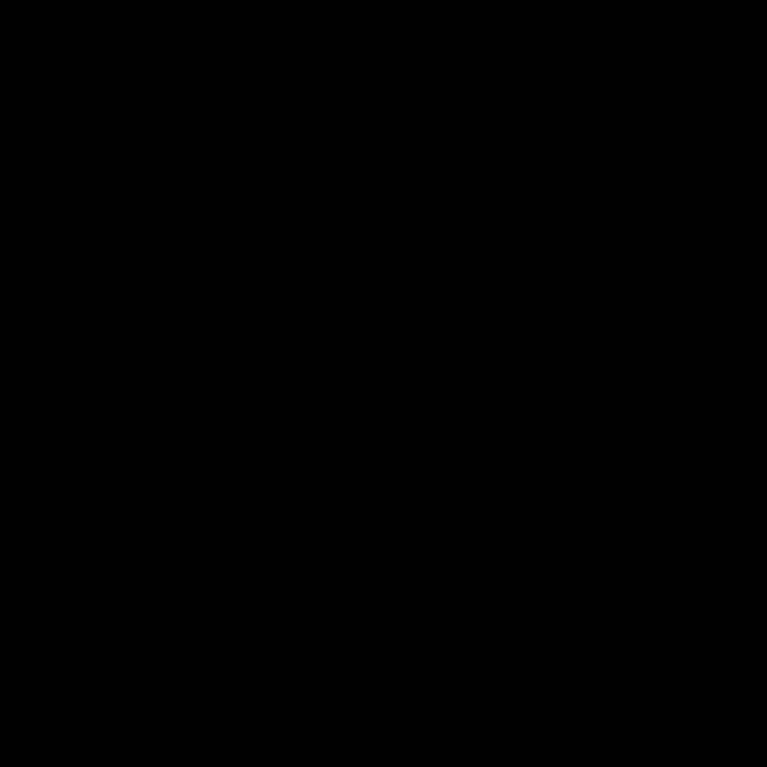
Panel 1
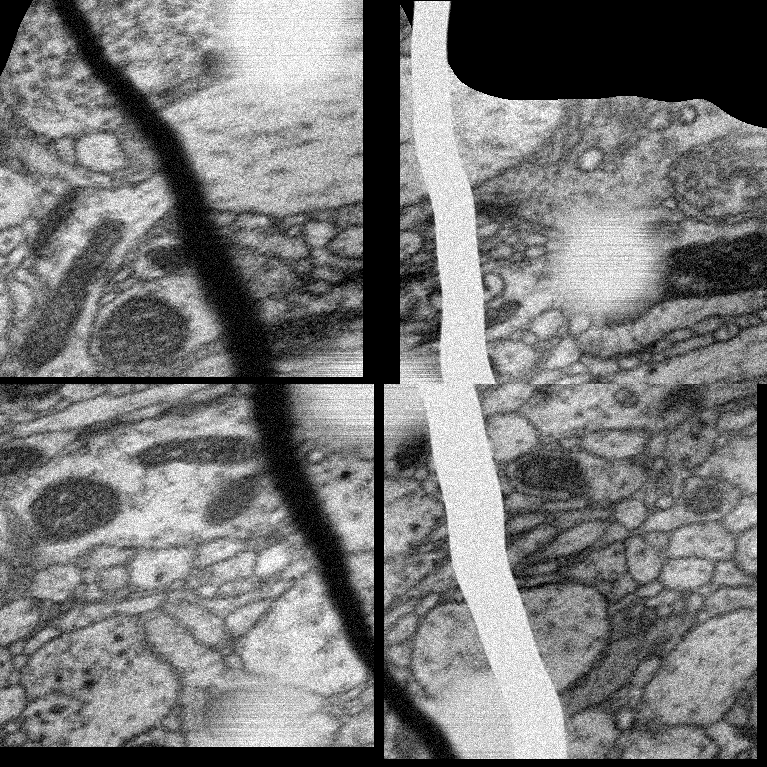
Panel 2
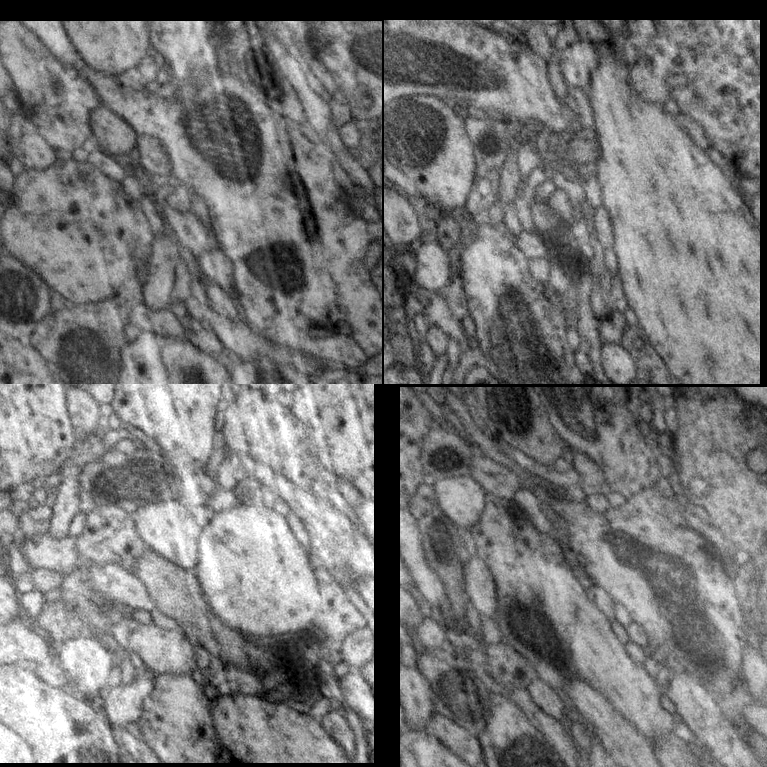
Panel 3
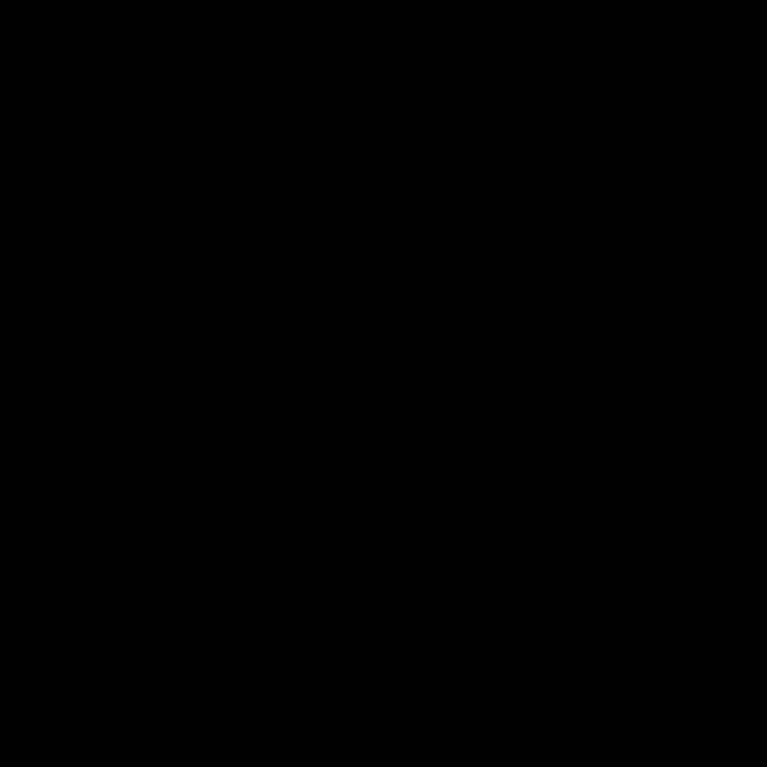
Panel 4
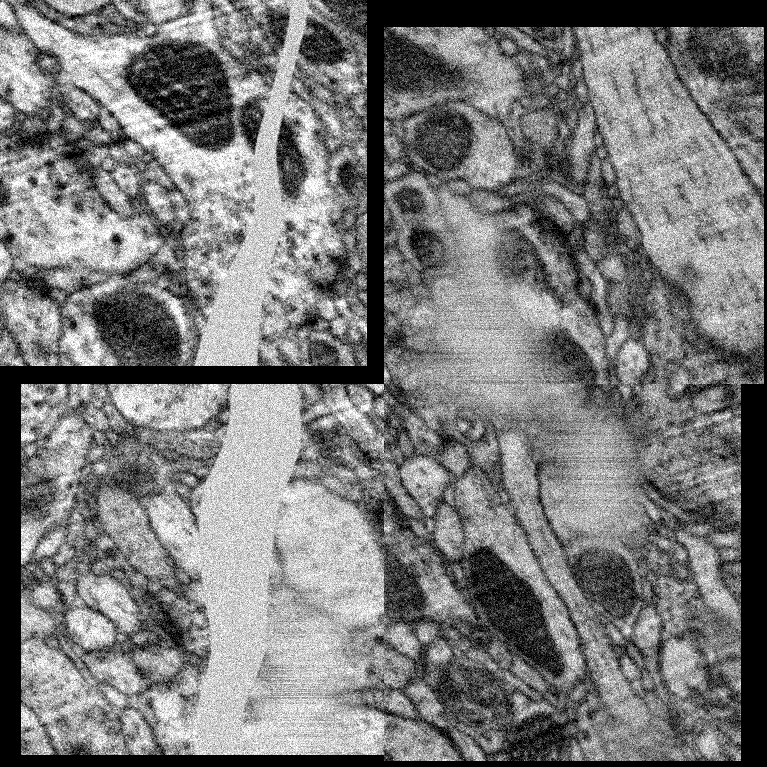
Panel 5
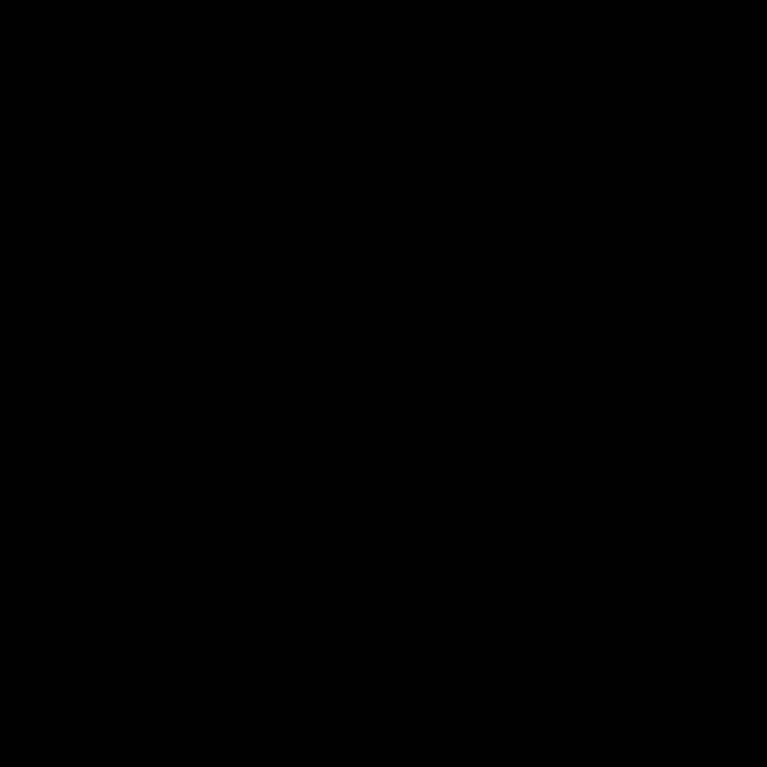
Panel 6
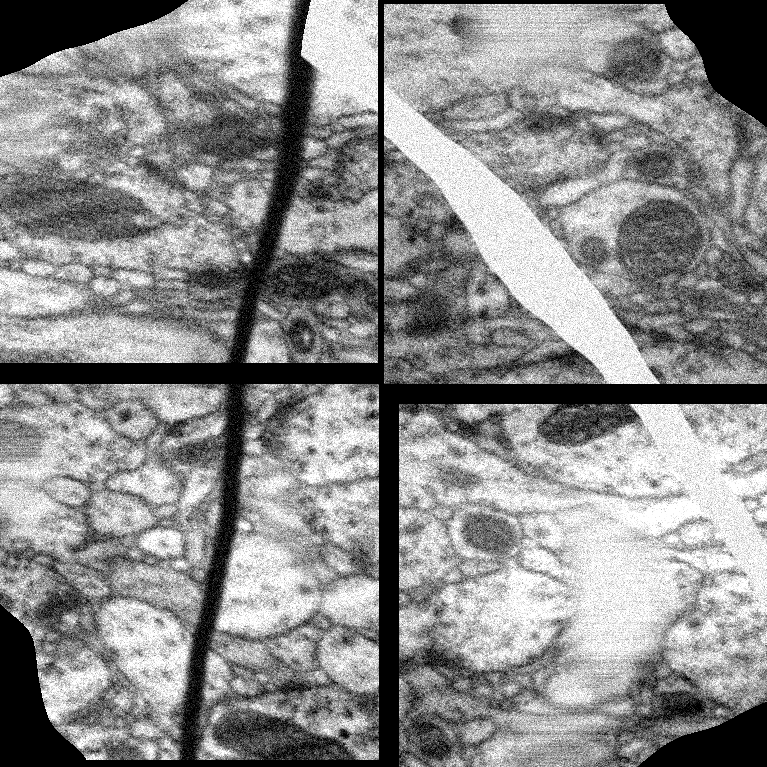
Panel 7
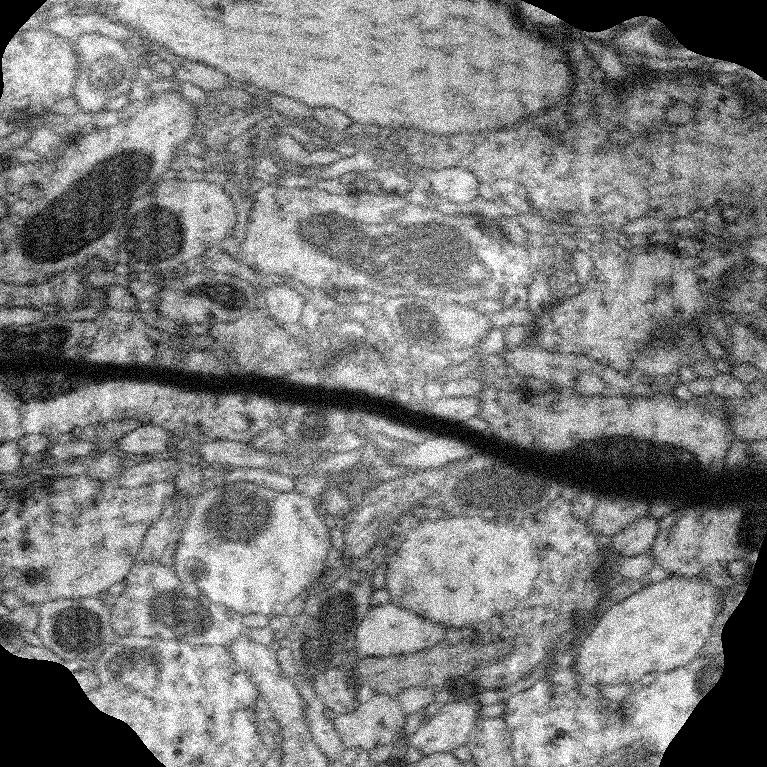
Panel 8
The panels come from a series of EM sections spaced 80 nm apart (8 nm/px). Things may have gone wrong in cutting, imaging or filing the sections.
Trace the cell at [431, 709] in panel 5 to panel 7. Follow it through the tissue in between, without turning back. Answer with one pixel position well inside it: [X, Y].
[74, 494]

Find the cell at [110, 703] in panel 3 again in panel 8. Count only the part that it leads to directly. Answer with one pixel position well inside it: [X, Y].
[489, 743]

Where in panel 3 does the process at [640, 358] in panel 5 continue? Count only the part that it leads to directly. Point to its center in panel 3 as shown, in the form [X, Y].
[617, 366]

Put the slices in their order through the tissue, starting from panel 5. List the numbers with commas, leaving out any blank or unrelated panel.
5, 8, 3, 2, 7

